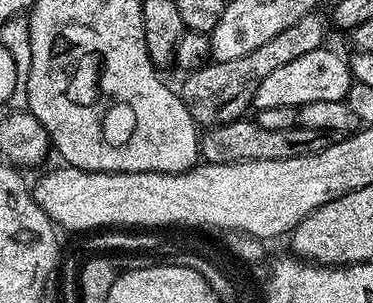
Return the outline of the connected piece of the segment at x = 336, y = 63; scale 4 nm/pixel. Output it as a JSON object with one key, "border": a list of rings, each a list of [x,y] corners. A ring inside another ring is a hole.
{"border":[[[323,48],[313,50],[289,64],[276,68],[265,80],[260,80],[260,88],[256,88],[256,96],[252,103],[255,111],[264,108],[277,108],[283,104],[302,107],[304,104],[316,104],[316,100],[343,100],[352,87],[350,63],[341,58],[334,50]]]}

